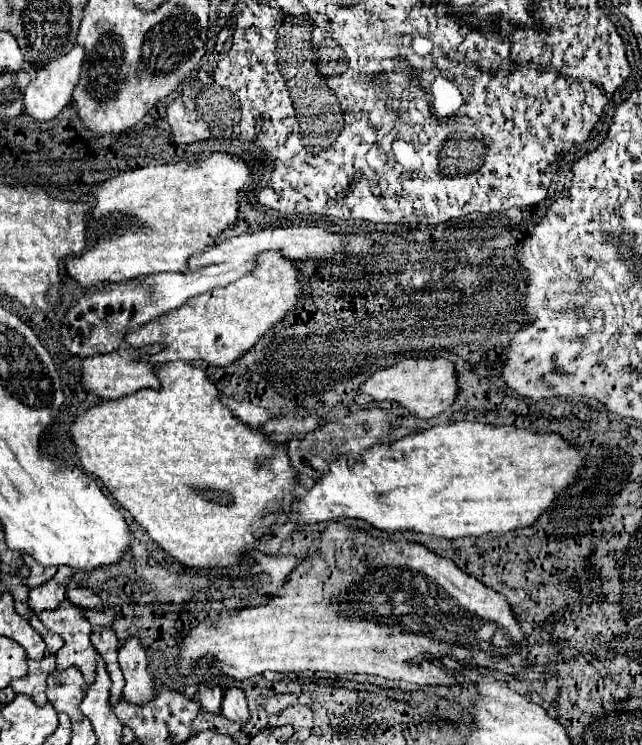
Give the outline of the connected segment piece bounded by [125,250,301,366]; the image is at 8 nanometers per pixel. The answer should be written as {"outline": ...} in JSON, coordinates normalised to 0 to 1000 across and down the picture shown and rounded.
{"outline":[[[410,338],[400,349],[400,360],[372,373],[369,379],[304,397],[282,413],[254,421],[245,430],[223,435],[210,446],[201,446],[195,456],[207,467],[223,467],[232,462],[254,462],[257,467],[245,475],[245,489],[269,483],[319,483],[335,491],[357,491],[388,472],[431,432],[438,432],[453,413],[466,405],[469,365],[466,360],[444,346],[438,338]]]}

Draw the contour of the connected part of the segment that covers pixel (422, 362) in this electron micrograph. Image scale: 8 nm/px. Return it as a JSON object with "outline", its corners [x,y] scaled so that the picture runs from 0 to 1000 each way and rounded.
{"outline":[[[640,481],[609,494],[584,499],[569,515],[562,515],[559,526],[575,529],[587,540],[593,537],[621,540],[653,561],[674,561],[709,540],[715,529],[715,510],[709,489],[702,489],[702,483],[696,481]]]}

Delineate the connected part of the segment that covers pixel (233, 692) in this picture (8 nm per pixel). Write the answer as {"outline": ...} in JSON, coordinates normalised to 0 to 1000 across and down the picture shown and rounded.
{"outline":[[[360,921],[350,926],[347,942],[344,942],[344,958],[357,966],[382,972],[388,966],[388,953],[385,953],[385,940],[382,929],[369,921]]]}

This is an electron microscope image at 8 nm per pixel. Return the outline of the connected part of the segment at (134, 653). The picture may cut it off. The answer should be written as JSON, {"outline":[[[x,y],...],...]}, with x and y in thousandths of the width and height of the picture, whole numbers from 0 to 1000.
{"outline":[[[204,854],[185,870],[185,891],[195,907],[192,937],[207,945],[226,945],[241,934],[241,918],[229,902],[229,878],[217,856]]]}

